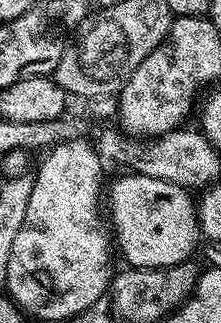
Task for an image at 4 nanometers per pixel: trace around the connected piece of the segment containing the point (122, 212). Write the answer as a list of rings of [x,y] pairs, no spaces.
[[[126,172],[126,177],[117,177],[113,182],[108,182],[107,193],[109,189],[109,217],[113,220],[113,229],[111,225],[111,233],[115,238],[115,245],[121,248],[121,253],[125,256],[124,264],[134,269],[166,269],[172,265],[178,265],[184,261],[190,260],[194,255],[193,252],[198,252],[200,233],[198,231],[197,223],[197,206],[194,198],[191,196],[190,190],[185,189],[183,186],[177,186],[175,183],[167,182],[164,179],[148,178],[147,175],[137,174],[135,172]]]

